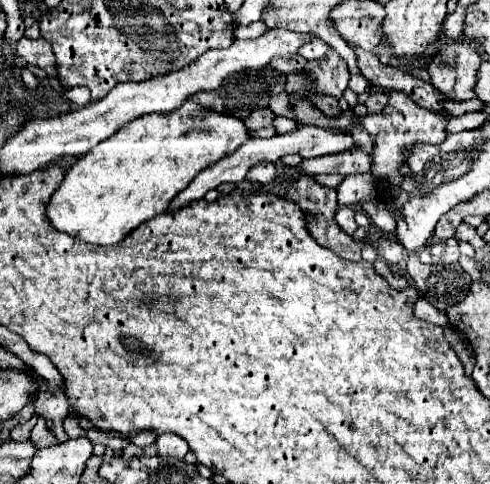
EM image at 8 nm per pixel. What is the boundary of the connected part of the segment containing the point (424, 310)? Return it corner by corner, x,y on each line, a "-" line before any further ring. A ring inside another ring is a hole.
422,296
418,298
416,306
414,306
414,316
420,318
420,320
428,320
432,324
440,324
440,326
448,326
448,320
446,320
446,314
436,310
432,304
428,304

